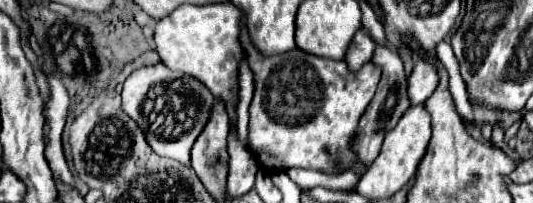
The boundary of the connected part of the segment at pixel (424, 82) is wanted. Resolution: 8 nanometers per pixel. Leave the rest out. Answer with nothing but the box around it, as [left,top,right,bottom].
[408,60,438,106]

